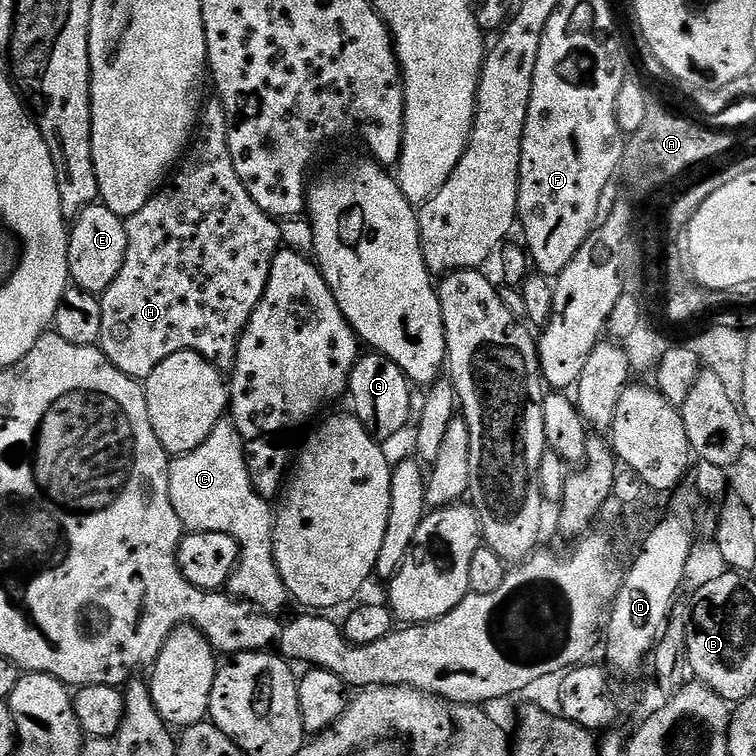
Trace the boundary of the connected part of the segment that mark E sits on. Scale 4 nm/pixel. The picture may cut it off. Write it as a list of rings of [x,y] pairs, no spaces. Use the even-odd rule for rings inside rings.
[[[102,202],[86,206],[71,221],[68,234],[68,274],[75,287],[103,294],[118,278],[118,270],[122,270],[122,262],[126,262],[126,223],[114,210],[110,210]]]

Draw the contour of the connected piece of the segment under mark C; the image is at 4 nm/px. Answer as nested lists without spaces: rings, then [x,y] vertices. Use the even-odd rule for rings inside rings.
[[[225,418],[210,430],[210,438],[198,446],[198,450],[190,450],[190,454],[177,456],[168,465],[170,478],[170,502],[174,502],[174,510],[183,522],[188,532],[217,532],[230,534],[240,547],[240,560],[236,569],[228,579],[226,588],[238,600],[244,600],[253,608],[265,614],[280,614],[284,603],[289,603],[290,597],[282,582],[282,574],[278,574],[278,566],[274,562],[274,546],[272,545],[272,526],[274,523],[274,508],[265,497],[257,494],[246,466],[244,443],[238,430],[232,425],[231,419]]]

